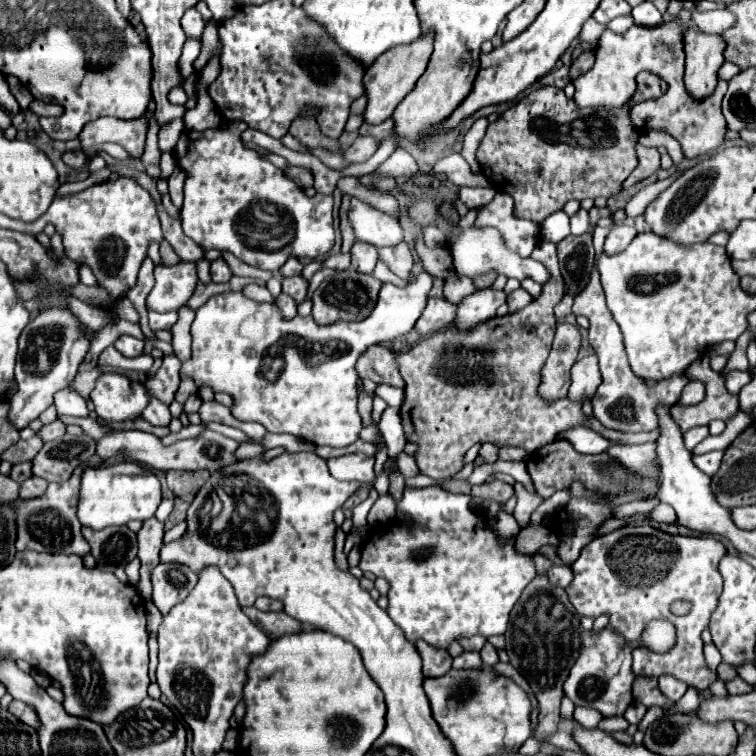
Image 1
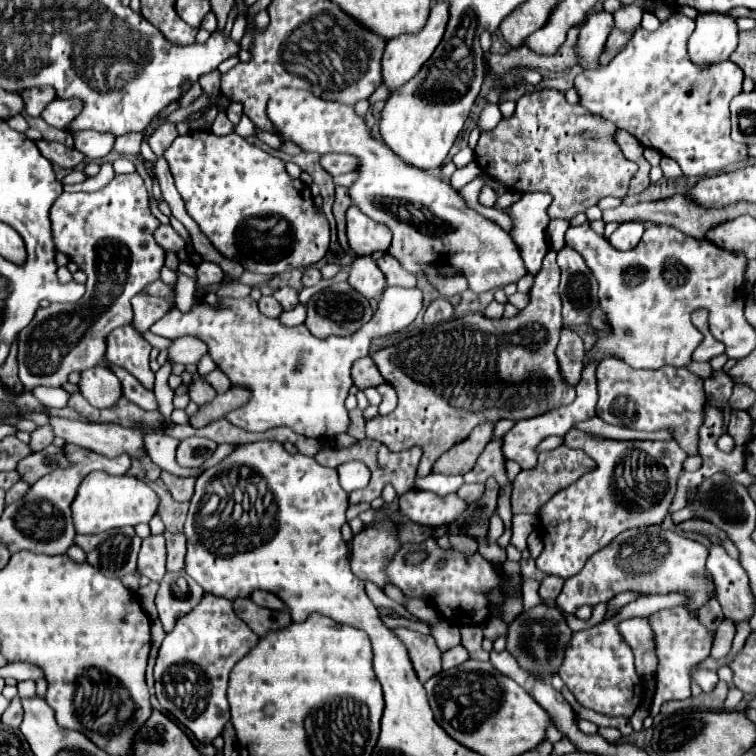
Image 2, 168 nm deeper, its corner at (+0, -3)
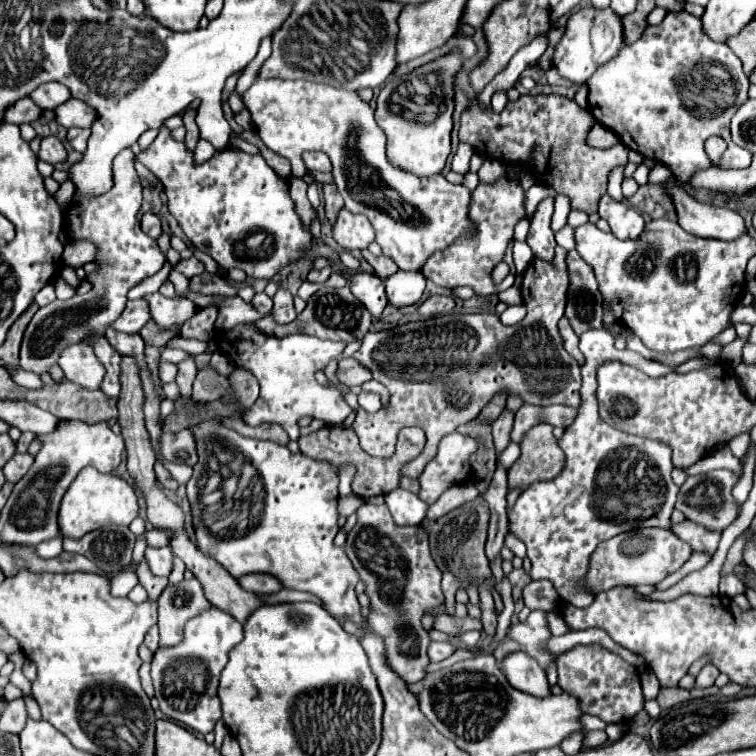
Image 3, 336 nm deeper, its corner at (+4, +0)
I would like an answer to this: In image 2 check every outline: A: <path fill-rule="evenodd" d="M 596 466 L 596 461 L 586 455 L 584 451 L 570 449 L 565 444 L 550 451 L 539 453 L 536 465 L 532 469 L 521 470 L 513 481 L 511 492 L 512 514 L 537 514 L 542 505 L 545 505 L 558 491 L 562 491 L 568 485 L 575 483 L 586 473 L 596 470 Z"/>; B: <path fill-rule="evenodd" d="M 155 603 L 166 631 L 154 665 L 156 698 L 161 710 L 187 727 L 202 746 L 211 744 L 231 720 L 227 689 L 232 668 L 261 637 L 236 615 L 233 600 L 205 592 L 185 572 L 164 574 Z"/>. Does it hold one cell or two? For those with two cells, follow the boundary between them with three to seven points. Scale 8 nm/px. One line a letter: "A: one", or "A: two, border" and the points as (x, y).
A: one
B: two, border (204, 591), (199, 603), (178, 618), (166, 632)

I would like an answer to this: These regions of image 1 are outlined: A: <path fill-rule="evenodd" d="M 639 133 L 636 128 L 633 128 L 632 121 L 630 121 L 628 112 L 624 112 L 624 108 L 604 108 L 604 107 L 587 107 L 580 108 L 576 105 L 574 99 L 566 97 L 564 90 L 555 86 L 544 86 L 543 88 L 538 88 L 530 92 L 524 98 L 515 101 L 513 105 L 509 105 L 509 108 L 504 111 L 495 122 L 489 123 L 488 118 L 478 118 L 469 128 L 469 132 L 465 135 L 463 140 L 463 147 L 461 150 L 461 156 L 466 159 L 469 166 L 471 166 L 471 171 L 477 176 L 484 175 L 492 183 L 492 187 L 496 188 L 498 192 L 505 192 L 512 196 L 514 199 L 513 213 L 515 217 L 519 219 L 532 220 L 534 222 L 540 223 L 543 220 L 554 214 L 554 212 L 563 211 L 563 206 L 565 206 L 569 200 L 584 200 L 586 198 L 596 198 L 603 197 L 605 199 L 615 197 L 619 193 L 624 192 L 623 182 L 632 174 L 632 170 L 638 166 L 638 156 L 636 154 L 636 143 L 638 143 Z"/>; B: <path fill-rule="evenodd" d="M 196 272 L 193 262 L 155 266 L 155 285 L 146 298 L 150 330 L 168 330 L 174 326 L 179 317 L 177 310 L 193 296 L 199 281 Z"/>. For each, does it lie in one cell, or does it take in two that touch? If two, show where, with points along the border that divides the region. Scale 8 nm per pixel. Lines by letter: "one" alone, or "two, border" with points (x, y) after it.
A: two, border (489, 123), (475, 152), (481, 174)
B: two, border (148, 311), (162, 312), (176, 311)

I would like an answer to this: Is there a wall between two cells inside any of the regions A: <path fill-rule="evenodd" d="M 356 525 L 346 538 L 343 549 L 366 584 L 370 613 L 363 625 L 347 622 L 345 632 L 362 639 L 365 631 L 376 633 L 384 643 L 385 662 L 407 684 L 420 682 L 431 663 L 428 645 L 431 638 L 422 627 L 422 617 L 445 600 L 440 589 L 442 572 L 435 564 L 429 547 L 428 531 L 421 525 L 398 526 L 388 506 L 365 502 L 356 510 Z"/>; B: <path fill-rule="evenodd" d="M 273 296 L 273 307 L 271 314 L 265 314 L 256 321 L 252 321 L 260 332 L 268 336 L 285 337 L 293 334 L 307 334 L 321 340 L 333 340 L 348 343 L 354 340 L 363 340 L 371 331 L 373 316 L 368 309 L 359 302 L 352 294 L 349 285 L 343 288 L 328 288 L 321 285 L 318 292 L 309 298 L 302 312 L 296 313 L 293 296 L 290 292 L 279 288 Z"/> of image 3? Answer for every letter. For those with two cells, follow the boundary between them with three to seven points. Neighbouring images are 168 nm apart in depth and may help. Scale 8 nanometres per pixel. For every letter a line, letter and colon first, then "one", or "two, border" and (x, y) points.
A: one
B: two, border (297, 313), (291, 321), (283, 324), (278, 323), (271, 314)

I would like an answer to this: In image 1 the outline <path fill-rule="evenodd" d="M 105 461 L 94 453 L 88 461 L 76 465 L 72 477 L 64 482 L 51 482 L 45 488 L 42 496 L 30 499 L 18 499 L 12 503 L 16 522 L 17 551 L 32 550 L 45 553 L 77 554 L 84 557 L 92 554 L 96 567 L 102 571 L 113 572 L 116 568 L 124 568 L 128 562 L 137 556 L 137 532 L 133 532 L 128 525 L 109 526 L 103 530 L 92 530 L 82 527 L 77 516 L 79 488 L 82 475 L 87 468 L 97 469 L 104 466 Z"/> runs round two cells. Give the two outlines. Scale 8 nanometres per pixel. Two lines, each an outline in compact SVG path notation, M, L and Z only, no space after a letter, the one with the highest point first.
M94 453L88 461L76 465L72 477L64 482L51 482L45 488L42 496L30 499L18 499L12 503L14 519L16 522L17 551L32 550L45 553L77 554L84 557L89 553L89 544L81 532L82 524L77 516L79 488L82 475L87 468L97 469L104 466L105 461Z
M128 525L109 526L103 530L83 527L84 539L89 544L89 554L96 561L96 567L102 571L113 572L124 568L137 556L137 532Z

